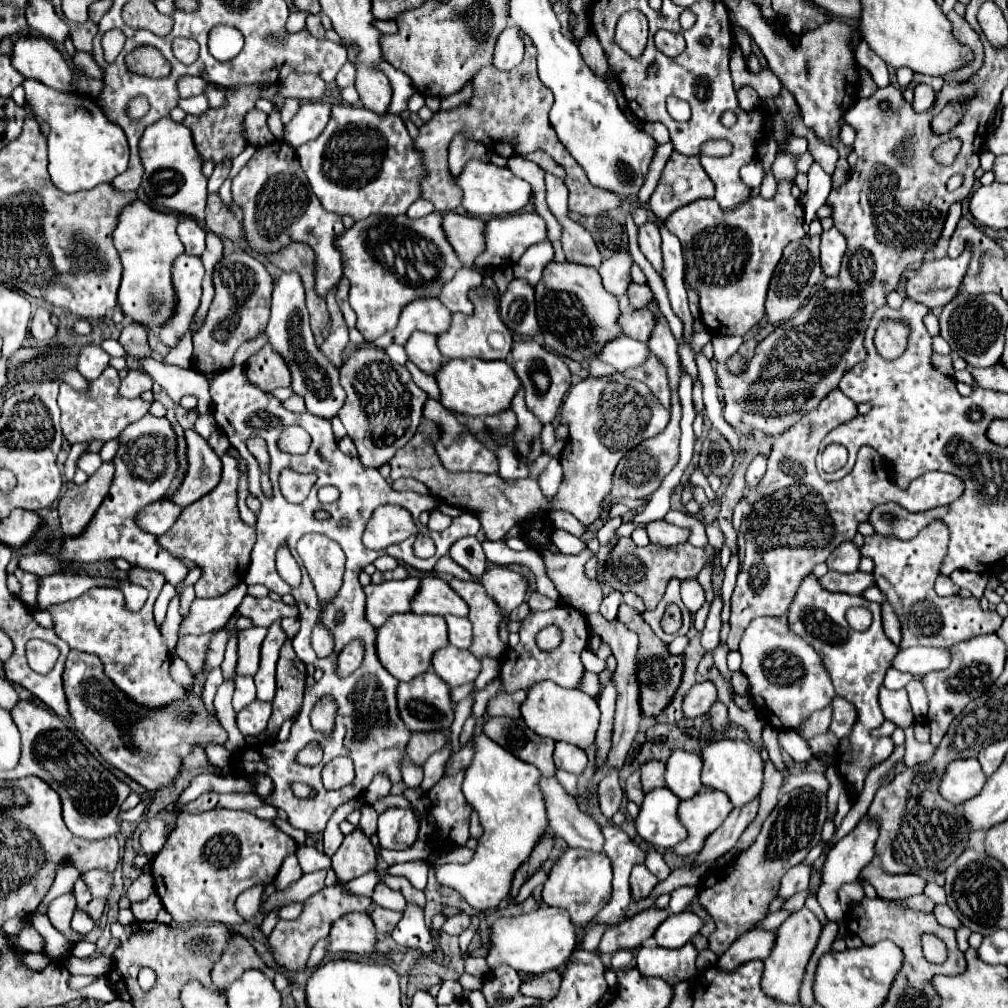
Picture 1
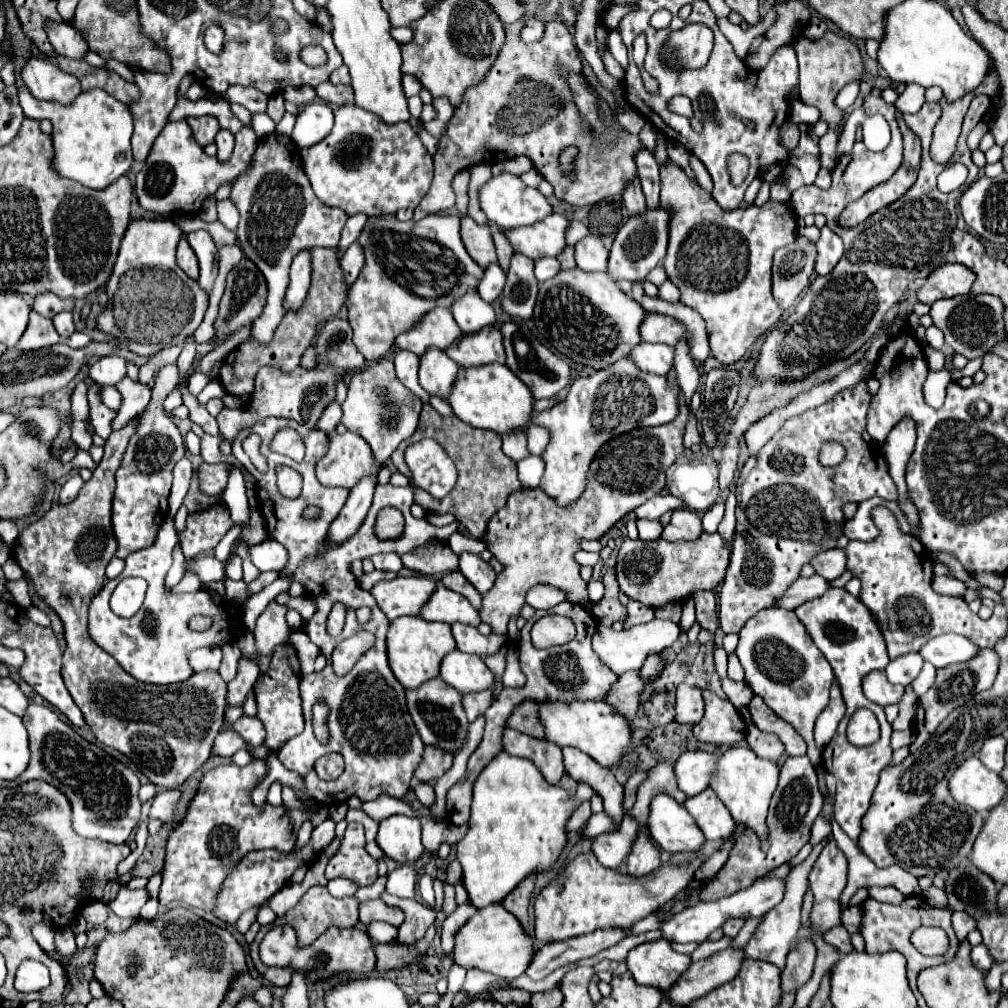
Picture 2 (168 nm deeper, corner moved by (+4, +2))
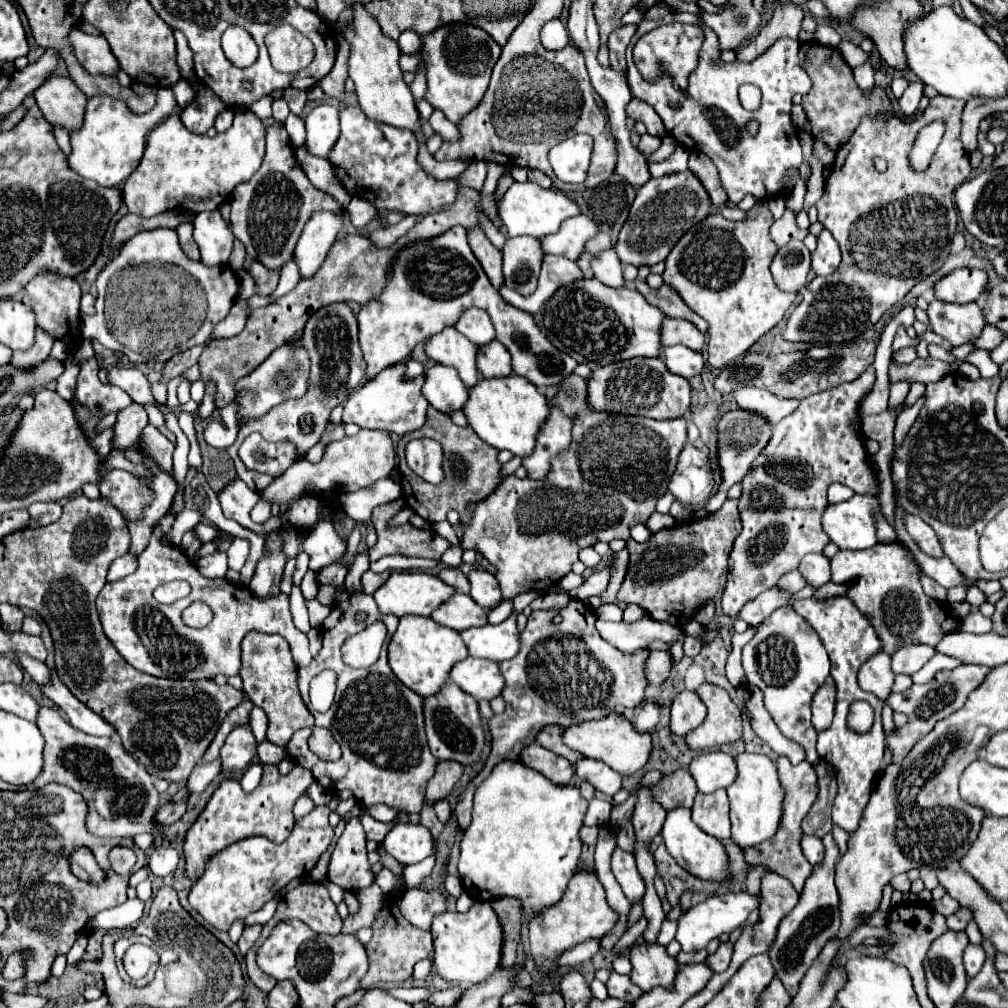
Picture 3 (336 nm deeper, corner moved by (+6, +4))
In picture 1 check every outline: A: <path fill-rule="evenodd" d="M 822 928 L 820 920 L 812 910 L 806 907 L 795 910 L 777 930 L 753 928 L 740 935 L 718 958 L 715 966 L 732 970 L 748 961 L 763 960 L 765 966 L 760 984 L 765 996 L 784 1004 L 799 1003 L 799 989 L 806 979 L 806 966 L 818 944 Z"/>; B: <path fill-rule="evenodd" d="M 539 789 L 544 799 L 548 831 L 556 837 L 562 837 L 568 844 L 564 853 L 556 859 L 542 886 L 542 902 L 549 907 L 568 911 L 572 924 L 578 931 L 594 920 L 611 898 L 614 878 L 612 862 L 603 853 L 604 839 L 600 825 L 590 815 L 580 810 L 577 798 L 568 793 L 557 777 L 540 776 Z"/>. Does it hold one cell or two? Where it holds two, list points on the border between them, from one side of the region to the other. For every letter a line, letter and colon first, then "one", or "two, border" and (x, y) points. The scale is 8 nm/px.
A: two, border (777, 930), (775, 942), (763, 960)
B: two, border (568, 847), (580, 846), (585, 849), (602, 852)

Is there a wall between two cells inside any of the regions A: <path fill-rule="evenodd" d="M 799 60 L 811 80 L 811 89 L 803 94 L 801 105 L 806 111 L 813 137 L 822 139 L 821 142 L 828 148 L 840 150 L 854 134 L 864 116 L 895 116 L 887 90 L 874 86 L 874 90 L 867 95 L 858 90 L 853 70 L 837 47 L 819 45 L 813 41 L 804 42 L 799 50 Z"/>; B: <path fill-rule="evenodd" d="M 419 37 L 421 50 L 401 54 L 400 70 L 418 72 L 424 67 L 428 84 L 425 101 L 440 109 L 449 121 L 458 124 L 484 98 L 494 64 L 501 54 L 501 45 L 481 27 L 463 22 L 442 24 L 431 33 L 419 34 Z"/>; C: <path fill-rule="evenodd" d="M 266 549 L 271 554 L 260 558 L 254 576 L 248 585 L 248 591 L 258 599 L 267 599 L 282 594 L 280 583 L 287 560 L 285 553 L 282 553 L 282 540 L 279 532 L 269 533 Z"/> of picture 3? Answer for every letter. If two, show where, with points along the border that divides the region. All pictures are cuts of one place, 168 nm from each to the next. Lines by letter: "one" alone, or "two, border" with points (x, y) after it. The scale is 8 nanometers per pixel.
A: one
B: one
C: one

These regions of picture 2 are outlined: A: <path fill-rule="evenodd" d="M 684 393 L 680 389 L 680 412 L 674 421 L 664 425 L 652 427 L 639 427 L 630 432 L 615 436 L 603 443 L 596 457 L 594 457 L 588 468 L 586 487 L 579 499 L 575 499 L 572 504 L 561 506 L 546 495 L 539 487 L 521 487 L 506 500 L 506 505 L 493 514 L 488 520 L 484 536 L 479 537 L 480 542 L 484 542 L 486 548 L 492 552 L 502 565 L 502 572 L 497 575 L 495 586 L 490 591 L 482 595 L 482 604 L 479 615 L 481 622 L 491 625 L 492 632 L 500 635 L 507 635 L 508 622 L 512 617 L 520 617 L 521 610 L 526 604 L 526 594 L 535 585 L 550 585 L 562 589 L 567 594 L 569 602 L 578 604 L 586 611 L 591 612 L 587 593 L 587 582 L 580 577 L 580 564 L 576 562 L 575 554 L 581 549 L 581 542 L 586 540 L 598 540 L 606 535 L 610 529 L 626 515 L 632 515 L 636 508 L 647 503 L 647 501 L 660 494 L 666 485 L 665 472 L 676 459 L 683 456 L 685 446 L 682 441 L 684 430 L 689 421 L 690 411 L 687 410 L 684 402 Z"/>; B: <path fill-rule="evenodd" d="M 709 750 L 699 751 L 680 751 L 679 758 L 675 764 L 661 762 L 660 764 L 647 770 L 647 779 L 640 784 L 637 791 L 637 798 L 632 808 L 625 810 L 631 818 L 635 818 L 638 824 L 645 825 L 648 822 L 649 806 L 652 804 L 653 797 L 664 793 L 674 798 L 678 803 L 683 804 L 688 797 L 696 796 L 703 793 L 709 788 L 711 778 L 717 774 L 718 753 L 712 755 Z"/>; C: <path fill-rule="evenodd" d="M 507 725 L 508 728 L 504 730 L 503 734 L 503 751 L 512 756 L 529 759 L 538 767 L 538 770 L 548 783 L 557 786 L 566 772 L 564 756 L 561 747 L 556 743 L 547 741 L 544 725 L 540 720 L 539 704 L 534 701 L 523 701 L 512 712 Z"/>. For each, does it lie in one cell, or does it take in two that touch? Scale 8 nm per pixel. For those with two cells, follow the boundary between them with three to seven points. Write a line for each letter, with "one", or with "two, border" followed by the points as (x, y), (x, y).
A: one
B: two, border (674, 764), (673, 771), (677, 786), (688, 796)
C: two, border (508, 728), (511, 727), (529, 736), (546, 740)

